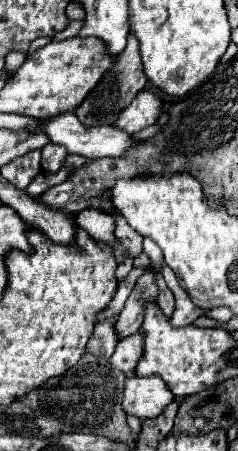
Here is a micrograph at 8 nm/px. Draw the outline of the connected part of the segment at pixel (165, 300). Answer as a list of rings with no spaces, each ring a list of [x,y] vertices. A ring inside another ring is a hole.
[[[155,274],[157,276],[157,286],[159,286],[159,298],[157,298],[157,306],[163,310],[165,316],[171,316],[173,310],[175,310],[175,300],[173,300],[173,294],[171,290],[167,288],[165,280],[161,274]]]

